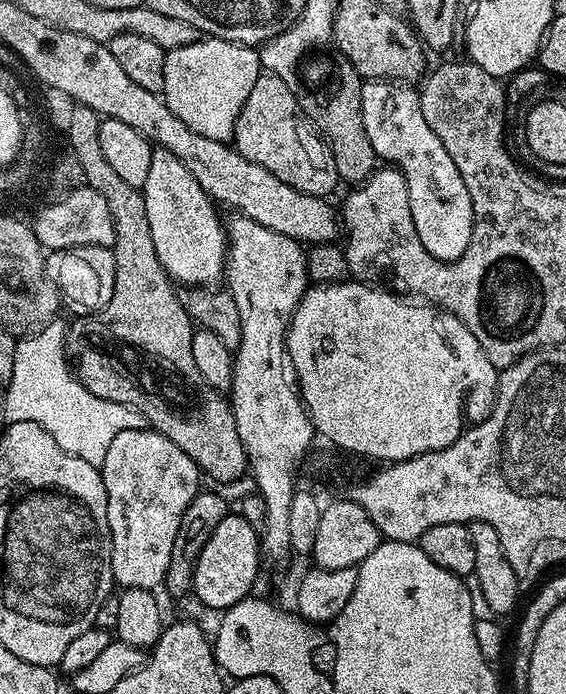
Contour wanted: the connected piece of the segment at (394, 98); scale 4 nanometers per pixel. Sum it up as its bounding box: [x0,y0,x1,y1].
[362,80,474,262]

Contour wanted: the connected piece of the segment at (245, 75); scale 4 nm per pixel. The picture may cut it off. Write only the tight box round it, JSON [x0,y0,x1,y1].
[162,38,261,142]

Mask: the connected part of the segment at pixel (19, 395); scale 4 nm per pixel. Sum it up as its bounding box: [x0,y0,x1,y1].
[3,320,146,466]

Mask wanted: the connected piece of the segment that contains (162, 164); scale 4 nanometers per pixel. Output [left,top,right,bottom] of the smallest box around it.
[141,148,227,286]

